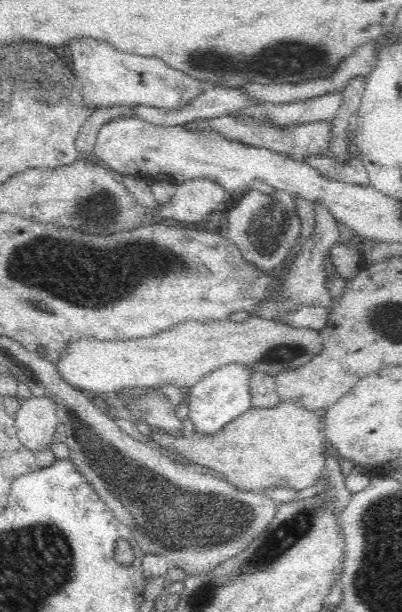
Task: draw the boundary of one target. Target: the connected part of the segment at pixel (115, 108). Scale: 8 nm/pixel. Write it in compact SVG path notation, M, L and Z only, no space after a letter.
M115 103L111 107L97 108L97 111L93 111L93 115L87 117L87 121L85 121L83 128L75 140L75 147L83 155L92 154L99 129L101 129L105 123L109 123L109 121L117 118L132 117L133 110L133 105L127 105L127 107L125 107L121 103Z

